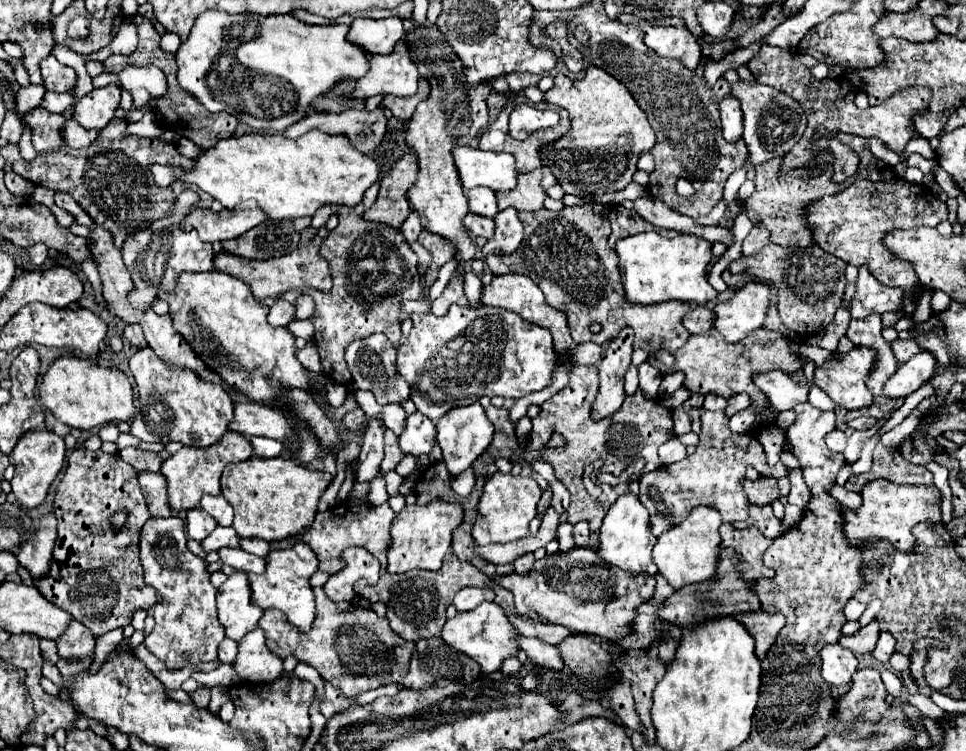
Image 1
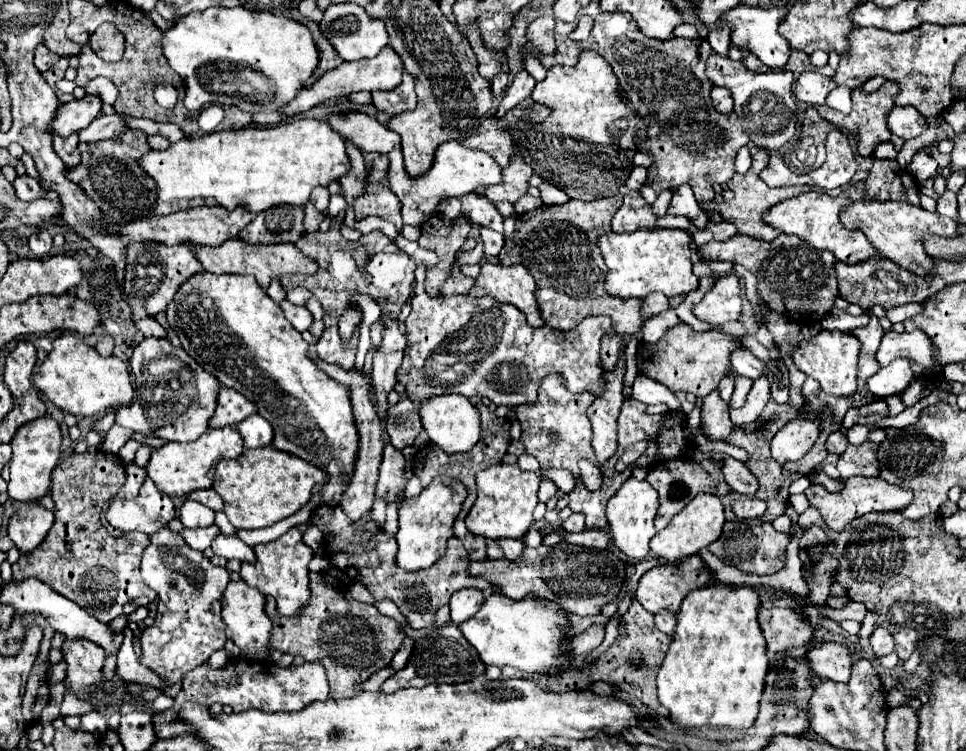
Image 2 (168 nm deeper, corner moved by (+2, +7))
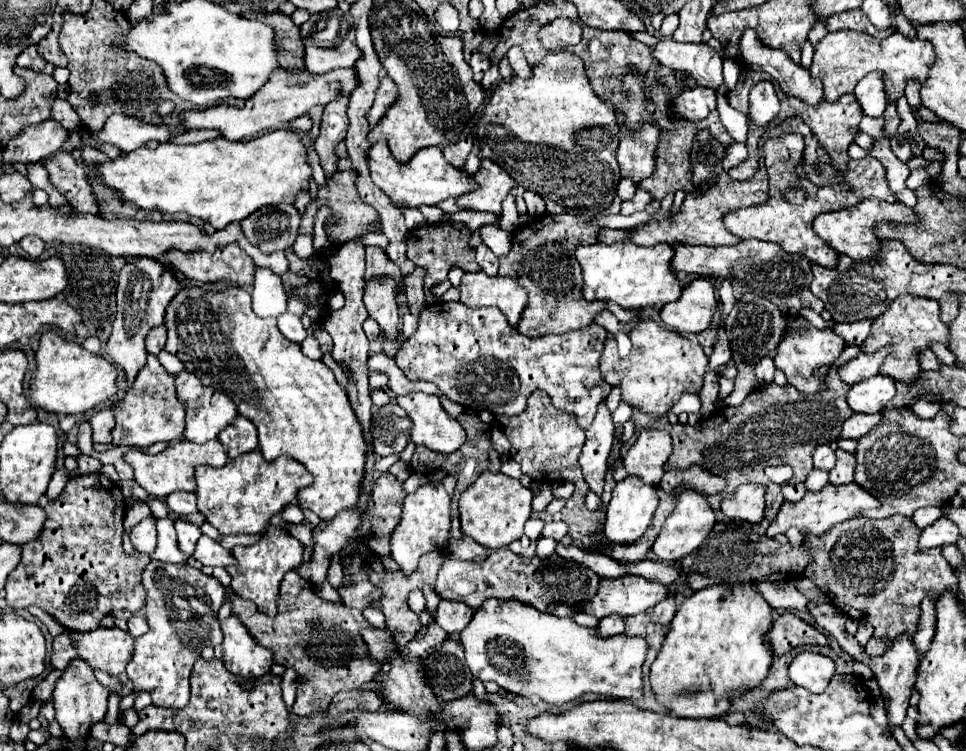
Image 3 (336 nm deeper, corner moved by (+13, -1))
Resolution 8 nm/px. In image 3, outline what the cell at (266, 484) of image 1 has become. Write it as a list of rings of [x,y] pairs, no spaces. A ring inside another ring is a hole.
[[[256,450],[230,460],[222,468],[198,466],[196,482],[198,508],[220,534],[260,534],[274,514],[282,512],[296,500],[304,486],[312,484],[312,474],[290,456],[278,456],[274,462],[266,462],[260,450]]]

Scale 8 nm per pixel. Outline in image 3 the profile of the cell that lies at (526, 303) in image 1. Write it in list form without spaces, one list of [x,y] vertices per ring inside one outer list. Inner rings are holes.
[[[486,272],[464,274],[460,288],[460,302],[468,308],[496,306],[506,320],[516,328],[526,308],[528,294],[510,276],[488,276]]]

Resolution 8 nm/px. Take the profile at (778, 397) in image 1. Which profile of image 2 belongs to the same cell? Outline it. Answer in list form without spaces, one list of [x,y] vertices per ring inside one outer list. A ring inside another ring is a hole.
[[[737,348],[731,352],[731,366],[737,370],[737,374],[747,376],[751,380],[759,378],[761,374],[769,374],[769,380],[781,380],[781,372],[775,372],[775,362],[769,362],[767,366],[755,358],[749,350]]]

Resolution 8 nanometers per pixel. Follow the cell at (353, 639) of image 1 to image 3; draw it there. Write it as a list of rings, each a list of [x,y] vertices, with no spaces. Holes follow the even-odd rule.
[[[288,572],[280,584],[276,618],[264,616],[256,604],[240,596],[232,598],[232,610],[240,616],[256,642],[274,652],[276,664],[294,668],[302,674],[308,668],[308,688],[298,688],[294,704],[294,714],[298,716],[310,716],[314,712],[326,710],[334,694],[350,688],[364,688],[376,678],[376,674],[380,674],[382,662],[368,656],[368,646],[360,636],[360,630],[370,626],[362,612],[344,608],[340,602],[334,604],[322,600],[314,586],[296,572]]]

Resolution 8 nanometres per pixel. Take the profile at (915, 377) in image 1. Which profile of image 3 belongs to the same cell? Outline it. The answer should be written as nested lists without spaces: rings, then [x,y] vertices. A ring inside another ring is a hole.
[[[876,374],[860,384],[854,384],[848,392],[848,404],[854,412],[864,412],[864,414],[876,414],[882,412],[886,402],[892,400],[896,394],[894,380],[890,376]]]

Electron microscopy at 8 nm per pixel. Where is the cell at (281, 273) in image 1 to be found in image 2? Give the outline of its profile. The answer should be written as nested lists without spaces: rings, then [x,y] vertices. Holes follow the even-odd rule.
[[[231,238],[221,246],[195,246],[195,258],[203,264],[207,272],[213,274],[253,274],[261,288],[267,288],[273,276],[285,276],[291,272],[313,274],[317,270],[315,262],[309,262],[295,244],[247,244],[239,238]]]

